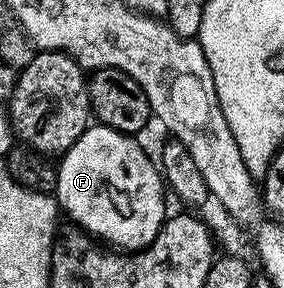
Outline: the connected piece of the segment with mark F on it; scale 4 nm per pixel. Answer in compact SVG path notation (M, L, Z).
M98 122L87 127L85 134L67 150L57 165L56 199L61 211L65 215L67 212L74 219L71 221L83 232L99 241L107 240L102 242L118 250L141 250L148 247L168 219L168 211L166 212L168 189L164 177L159 165L155 161L154 164L150 161L149 154L136 141L138 140L133 135L107 128Z

